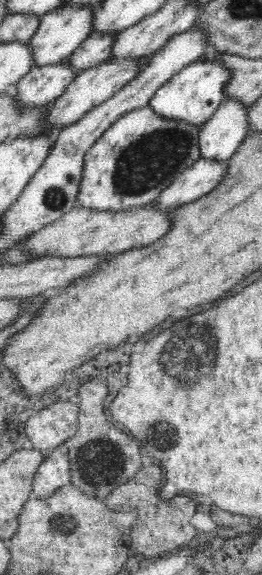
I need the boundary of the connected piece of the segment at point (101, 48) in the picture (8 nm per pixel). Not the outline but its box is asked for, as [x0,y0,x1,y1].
[66,34,115,72]

